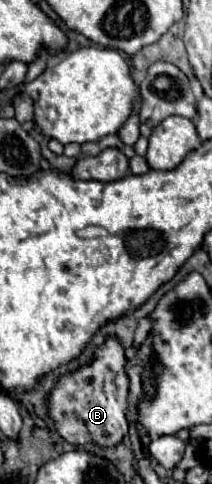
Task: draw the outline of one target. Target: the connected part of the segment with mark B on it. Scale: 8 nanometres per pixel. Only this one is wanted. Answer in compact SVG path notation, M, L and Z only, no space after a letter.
M107 339L103 347L95 351L93 363L61 377L49 395L49 415L55 421L57 433L67 439L73 445L85 445L85 443L99 443L105 447L121 443L121 439L127 435L127 419L125 419L125 409L127 409L127 389L129 389L129 379L125 373L125 351L123 345L117 339Z

